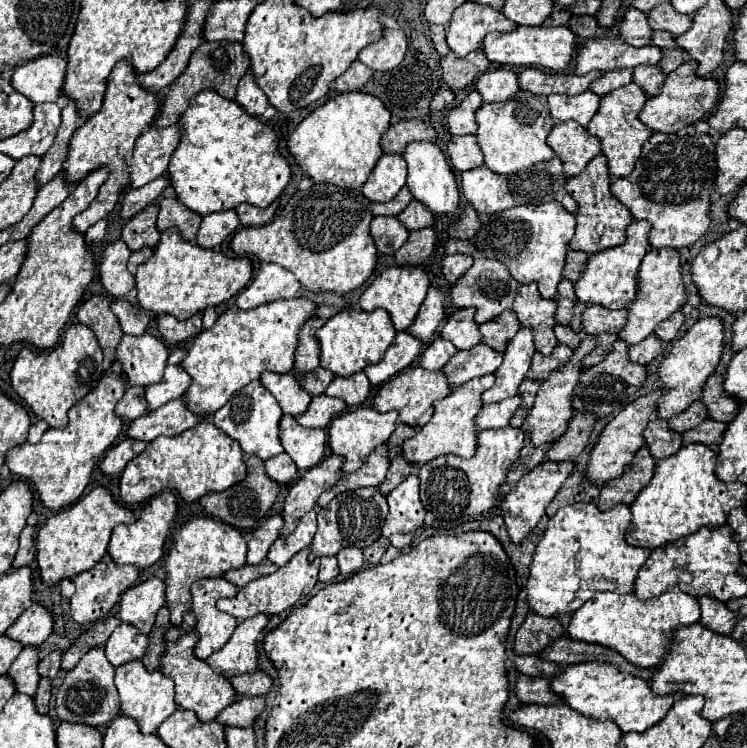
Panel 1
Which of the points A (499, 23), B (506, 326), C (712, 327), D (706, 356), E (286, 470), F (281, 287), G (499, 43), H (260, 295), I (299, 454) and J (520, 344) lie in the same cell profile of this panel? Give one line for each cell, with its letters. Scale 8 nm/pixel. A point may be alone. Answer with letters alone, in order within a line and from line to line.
A
B
C D
E
F H
G
I
J

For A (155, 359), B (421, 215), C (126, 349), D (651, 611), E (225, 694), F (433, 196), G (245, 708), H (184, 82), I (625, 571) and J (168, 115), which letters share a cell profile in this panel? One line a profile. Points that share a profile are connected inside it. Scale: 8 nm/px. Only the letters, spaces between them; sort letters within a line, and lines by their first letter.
A C
B
D
E
F
G
H J
I

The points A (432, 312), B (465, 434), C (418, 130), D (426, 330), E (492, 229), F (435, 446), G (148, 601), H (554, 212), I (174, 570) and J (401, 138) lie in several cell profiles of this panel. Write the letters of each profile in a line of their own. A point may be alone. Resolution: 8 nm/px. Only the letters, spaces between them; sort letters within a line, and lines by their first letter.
A D
B F
C J
E H
G
I

